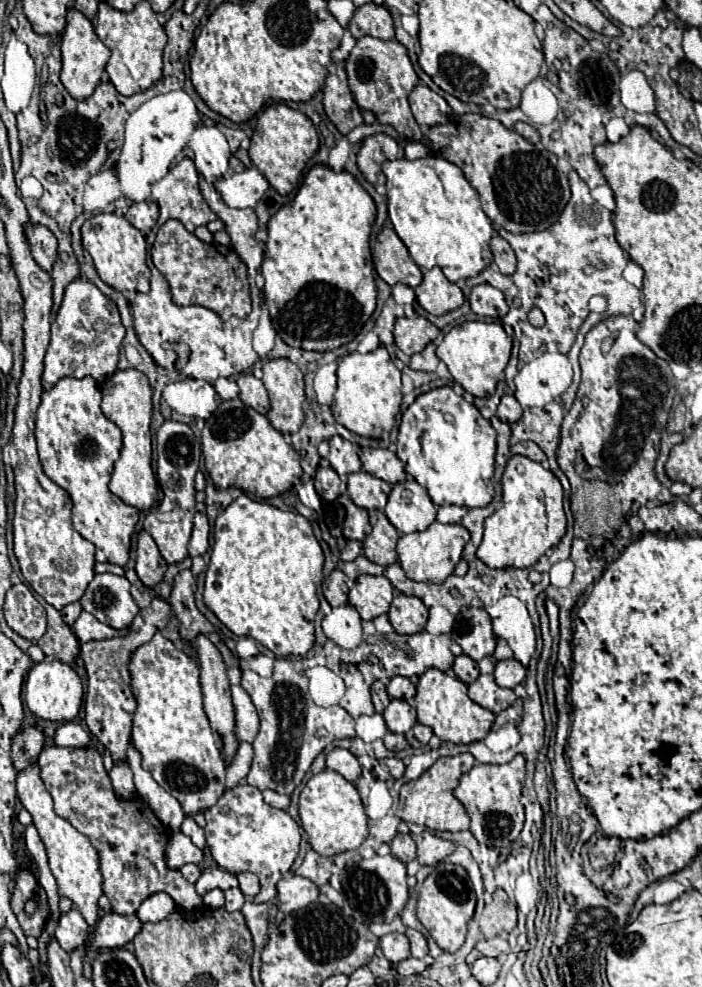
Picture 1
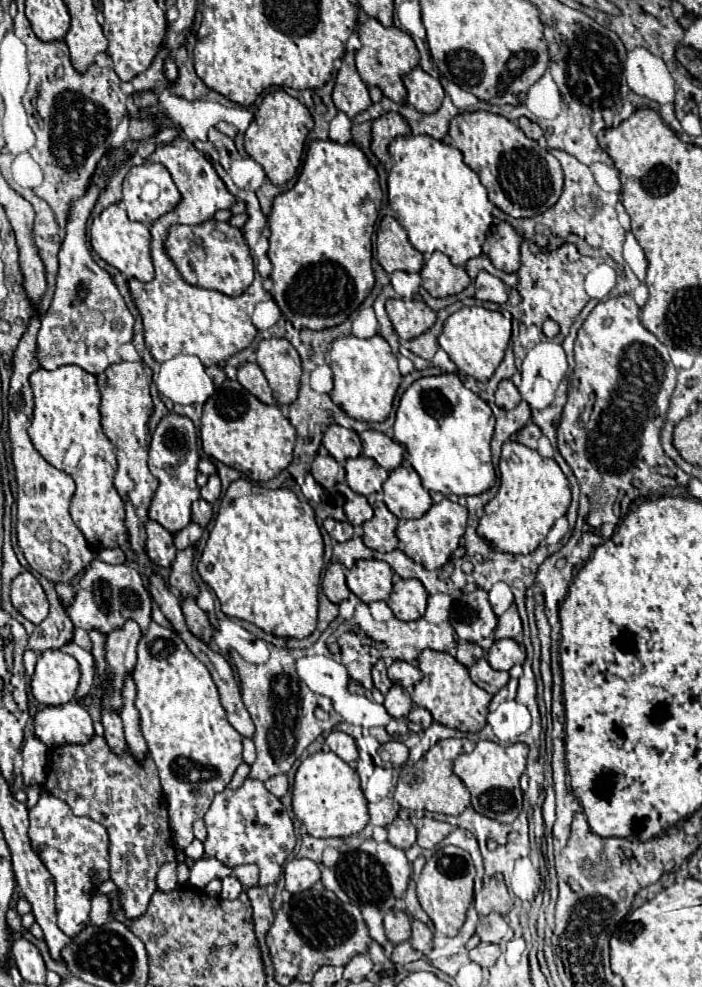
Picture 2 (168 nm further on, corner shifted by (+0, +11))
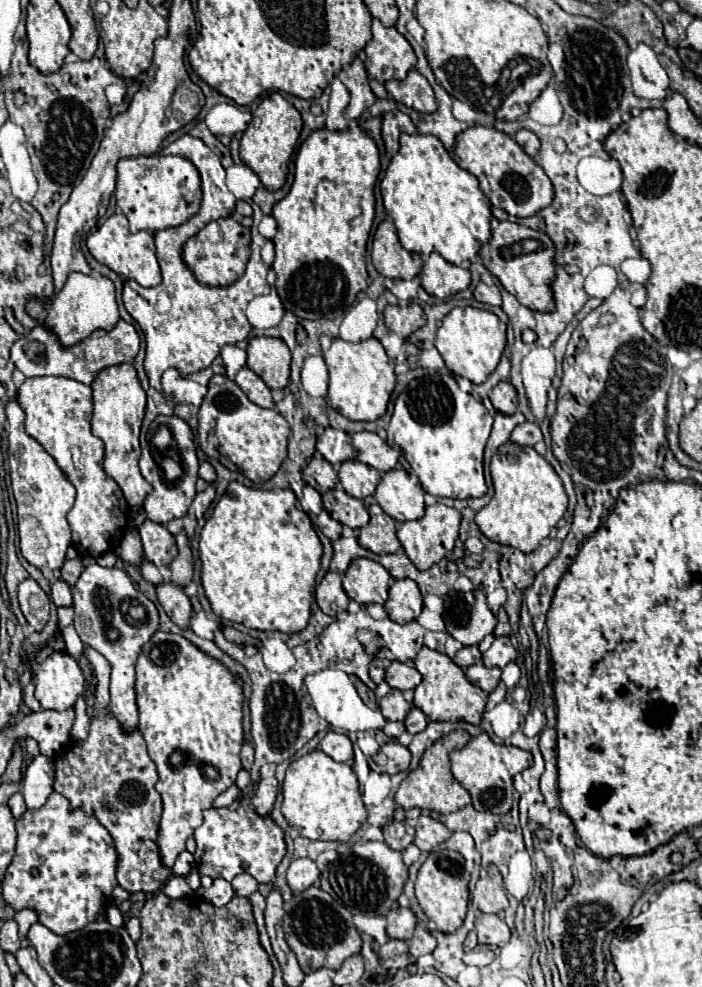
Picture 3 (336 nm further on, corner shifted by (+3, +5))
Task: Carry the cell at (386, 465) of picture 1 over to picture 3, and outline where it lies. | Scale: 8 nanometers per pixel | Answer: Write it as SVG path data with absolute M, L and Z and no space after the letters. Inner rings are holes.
M357 432L351 438L359 462L373 466L379 472L387 472L395 468L401 452L397 448L391 448L375 432Z

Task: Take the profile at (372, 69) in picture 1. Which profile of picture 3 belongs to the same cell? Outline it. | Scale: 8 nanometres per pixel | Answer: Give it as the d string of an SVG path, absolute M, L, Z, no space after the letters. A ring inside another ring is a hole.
M373 20L373 38L365 46L365 70L379 82L403 80L417 58L411 44L395 30Z

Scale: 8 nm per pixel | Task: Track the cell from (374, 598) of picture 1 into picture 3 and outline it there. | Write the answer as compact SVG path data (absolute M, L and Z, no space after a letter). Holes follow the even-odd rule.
M357 558L343 574L343 588L347 596L359 604L383 604L389 598L389 580L391 576L381 564Z

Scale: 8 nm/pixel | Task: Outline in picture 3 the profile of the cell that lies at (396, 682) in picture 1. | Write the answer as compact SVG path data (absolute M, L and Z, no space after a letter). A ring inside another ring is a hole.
M391 662L387 668L385 682L395 690L413 690L421 682L421 674L403 662Z

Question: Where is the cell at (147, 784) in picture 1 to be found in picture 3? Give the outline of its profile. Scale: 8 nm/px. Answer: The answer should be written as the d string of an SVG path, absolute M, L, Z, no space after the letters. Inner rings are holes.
M89 564L73 586L73 626L83 644L93 646L111 664L111 704L109 710L125 732L139 728L135 704L135 662L141 646L159 630L159 614L155 604L145 598L133 580L121 568L103 568Z

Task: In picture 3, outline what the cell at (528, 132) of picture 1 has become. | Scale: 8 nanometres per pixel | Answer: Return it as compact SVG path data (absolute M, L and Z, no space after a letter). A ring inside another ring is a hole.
M521 128L521 130L515 134L515 140L517 140L517 144L519 144L529 156L535 156L535 154L539 152L539 148L541 148L539 138L537 138L531 130L525 130L525 128Z

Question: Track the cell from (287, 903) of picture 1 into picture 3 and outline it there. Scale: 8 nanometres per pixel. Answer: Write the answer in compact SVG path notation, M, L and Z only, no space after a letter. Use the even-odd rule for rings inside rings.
M297 858L287 868L287 884L295 894L311 888L317 880L319 880L319 870L315 862L309 858Z

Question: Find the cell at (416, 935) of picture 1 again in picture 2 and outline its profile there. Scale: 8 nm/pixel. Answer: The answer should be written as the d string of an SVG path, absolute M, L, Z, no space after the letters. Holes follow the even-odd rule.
M414 920L412 922L412 936L410 936L410 944L418 950L418 952L422 952L422 954L428 954L430 950L432 950L432 932L430 932L430 928L424 924L424 922L420 922L420 920Z

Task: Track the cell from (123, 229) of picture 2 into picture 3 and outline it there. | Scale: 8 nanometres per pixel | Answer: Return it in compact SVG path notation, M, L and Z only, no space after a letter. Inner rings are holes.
M115 212L93 234L89 234L87 248L97 262L109 266L113 272L117 272L127 280L137 280L141 286L157 286L161 282L161 270L155 258L153 234L145 230L131 234L127 228L127 218L121 212Z

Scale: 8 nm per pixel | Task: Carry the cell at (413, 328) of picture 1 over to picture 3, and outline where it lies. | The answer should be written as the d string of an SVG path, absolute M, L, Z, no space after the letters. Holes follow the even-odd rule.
M409 304L405 308L385 306L383 316L385 316L385 326L403 340L409 338L415 330L425 326L425 314L419 304Z

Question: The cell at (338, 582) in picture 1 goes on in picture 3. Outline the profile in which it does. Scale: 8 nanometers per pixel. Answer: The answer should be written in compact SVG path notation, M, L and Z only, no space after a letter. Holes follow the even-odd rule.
M327 572L323 576L323 580L319 582L319 586L315 588L315 598L319 608L327 614L327 616L337 616L341 612L347 610L349 604L349 596L345 594L343 586L341 586L341 574L337 572Z

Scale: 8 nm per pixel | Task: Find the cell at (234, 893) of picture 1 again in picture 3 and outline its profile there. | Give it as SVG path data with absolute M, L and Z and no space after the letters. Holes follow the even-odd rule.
M217 878L211 888L199 888L197 894L203 896L207 902L211 902L211 904L217 906L217 908L229 904L229 900L235 896L231 884L229 884L227 880L223 880L223 878Z

